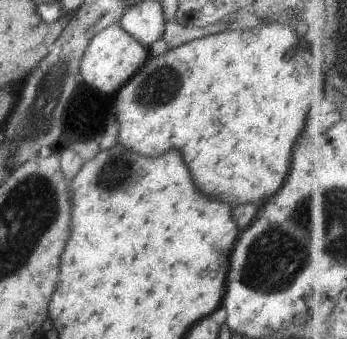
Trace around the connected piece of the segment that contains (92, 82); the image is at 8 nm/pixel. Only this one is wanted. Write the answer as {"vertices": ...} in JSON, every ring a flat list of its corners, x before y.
{"vertices":[[118,23,111,24,99,30,87,44,83,56,80,57,79,81,103,92,103,94,116,94,116,92,133,76,146,62,149,49,139,44,135,38,129,36]]}

